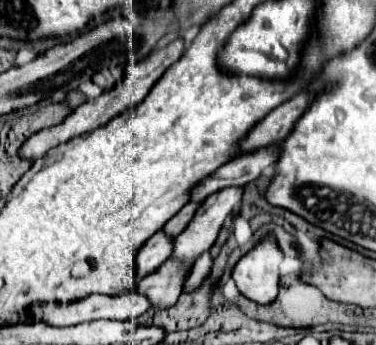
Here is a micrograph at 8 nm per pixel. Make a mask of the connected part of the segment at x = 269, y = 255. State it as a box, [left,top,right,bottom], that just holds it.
[233,235,283,303]

